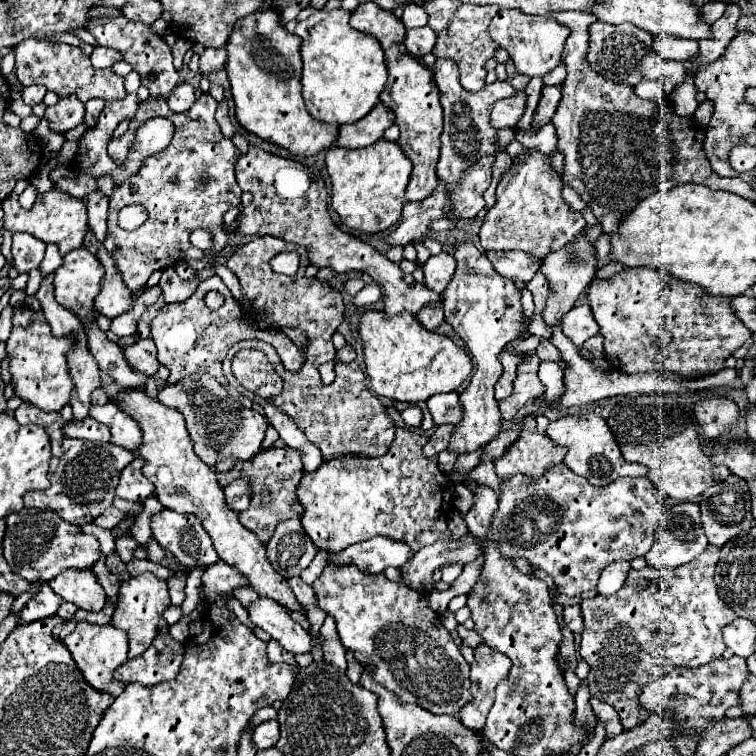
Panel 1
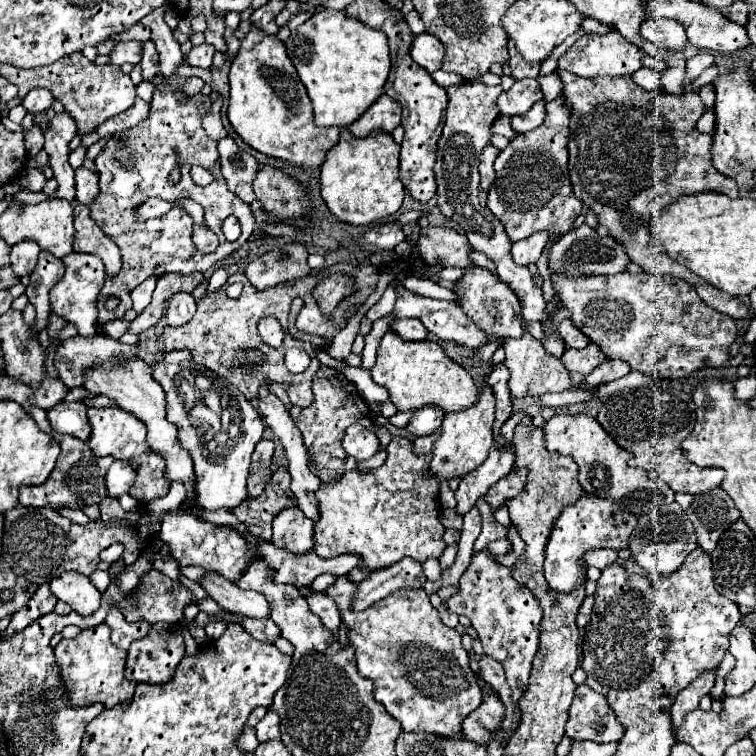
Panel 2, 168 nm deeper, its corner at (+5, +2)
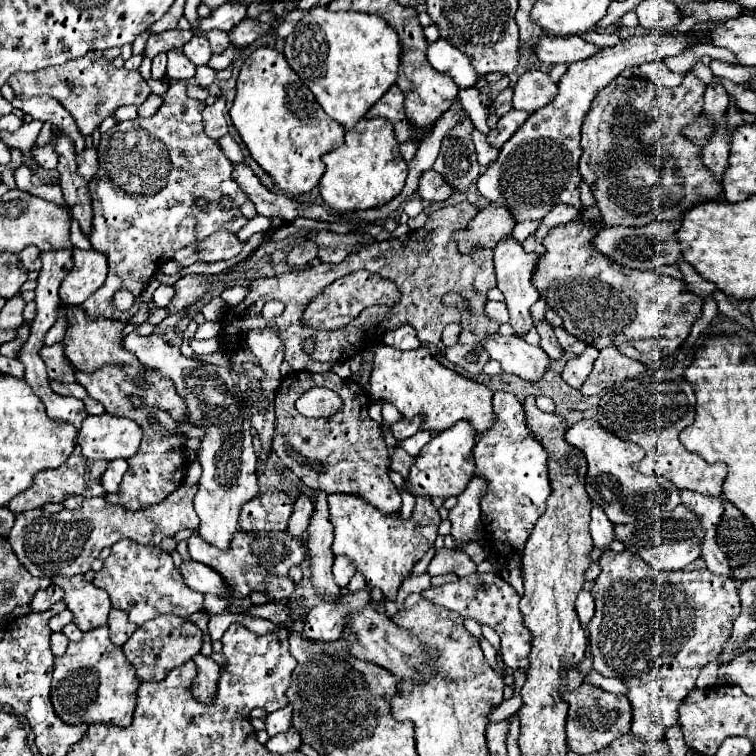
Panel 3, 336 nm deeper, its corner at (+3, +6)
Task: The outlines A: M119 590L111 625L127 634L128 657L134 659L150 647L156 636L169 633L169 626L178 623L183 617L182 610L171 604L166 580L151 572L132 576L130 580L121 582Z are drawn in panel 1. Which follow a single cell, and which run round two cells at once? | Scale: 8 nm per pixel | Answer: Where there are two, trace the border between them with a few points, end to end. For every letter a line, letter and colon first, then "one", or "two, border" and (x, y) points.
A: two, border (170, 605), (161, 612), (161, 616), (168, 626)

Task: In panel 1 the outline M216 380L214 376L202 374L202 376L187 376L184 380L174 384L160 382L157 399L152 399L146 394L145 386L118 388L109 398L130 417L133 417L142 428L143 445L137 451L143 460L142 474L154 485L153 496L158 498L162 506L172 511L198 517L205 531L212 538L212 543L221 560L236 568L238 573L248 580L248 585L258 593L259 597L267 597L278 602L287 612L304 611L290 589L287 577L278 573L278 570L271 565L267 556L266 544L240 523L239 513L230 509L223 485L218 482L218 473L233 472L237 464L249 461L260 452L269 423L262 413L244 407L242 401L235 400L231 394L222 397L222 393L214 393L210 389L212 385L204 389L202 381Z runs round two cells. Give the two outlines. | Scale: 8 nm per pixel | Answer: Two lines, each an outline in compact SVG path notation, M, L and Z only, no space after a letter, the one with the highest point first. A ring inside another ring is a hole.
M202 374L187 376L174 384L160 382L157 401L176 408L183 414L195 453L206 463L207 468L218 474L233 472L237 464L245 463L259 453L269 423L262 413L244 407L242 401L235 400L231 394L222 397L222 393L214 393L210 389L212 385L204 389L202 381L216 380L214 376Z
M145 386L118 388L109 398L133 417L142 428L143 445L137 451L143 460L142 474L154 485L153 496L158 498L162 506L198 517L205 531L212 538L212 543L221 560L236 568L238 573L248 580L248 585L258 593L259 597L267 597L278 602L287 612L304 611L290 589L287 577L278 573L278 570L271 565L266 544L240 523L239 513L228 506L226 494L223 485L218 482L217 473L207 468L206 463L195 453L183 414L176 408L152 399L146 394Z

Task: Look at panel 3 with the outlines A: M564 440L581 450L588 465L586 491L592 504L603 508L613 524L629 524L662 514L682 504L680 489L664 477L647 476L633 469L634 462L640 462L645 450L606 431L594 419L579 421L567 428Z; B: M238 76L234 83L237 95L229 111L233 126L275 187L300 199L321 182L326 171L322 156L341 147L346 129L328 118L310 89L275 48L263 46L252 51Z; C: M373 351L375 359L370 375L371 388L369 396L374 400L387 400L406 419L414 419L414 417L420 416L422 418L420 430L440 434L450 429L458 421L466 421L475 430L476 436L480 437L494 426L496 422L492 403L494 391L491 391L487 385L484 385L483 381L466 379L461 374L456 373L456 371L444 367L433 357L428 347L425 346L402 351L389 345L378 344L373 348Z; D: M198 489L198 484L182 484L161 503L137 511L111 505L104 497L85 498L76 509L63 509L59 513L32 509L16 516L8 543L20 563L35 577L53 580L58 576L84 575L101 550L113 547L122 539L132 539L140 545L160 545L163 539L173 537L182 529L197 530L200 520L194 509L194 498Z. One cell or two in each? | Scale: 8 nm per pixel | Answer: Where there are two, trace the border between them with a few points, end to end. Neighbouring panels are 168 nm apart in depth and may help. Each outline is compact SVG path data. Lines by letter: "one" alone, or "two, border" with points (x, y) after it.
A: one
B: one
C: one
D: one

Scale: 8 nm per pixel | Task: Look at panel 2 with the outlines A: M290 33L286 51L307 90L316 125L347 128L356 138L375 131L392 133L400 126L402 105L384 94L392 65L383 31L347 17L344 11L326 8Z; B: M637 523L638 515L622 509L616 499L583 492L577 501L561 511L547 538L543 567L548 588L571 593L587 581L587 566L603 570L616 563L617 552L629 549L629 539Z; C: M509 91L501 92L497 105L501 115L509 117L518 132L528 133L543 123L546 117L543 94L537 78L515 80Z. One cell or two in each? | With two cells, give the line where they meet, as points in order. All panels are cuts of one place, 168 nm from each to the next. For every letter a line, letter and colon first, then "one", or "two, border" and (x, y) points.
A: two, border (383, 94), (359, 118), (346, 127)
B: two, border (617, 551), (612, 548), (591, 548), (584, 555), (583, 559), (586, 566)
C: two, border (542, 101), (535, 102), (524, 113), (516, 114), (510, 118)

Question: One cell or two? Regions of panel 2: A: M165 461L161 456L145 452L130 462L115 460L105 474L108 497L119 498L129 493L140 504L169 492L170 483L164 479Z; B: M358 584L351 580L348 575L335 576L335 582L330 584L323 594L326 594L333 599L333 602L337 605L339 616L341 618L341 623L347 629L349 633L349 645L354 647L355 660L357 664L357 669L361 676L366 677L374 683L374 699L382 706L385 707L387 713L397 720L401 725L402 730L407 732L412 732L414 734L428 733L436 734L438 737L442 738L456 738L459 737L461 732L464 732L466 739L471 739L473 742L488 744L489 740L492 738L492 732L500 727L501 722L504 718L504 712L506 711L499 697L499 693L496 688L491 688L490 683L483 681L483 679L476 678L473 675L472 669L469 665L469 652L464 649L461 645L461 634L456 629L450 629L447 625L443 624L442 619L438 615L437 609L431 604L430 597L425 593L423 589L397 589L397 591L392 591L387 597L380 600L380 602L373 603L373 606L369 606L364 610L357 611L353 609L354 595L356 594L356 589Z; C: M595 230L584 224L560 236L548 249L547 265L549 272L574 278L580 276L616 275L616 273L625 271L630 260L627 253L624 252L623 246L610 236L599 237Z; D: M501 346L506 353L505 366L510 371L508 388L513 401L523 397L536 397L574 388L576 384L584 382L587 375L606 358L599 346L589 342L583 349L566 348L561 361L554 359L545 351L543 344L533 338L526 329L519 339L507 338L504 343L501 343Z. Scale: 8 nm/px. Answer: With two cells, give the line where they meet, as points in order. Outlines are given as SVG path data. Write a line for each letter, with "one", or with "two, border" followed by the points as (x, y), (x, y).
A: two, border (130, 461), (136, 476), (129, 492)
B: two, border (476, 678), (475, 680), (481, 692), (481, 702), (461, 722), (462, 731)
C: one
D: two, border (561, 361), (561, 364), (568, 372), (569, 378), (575, 384)

